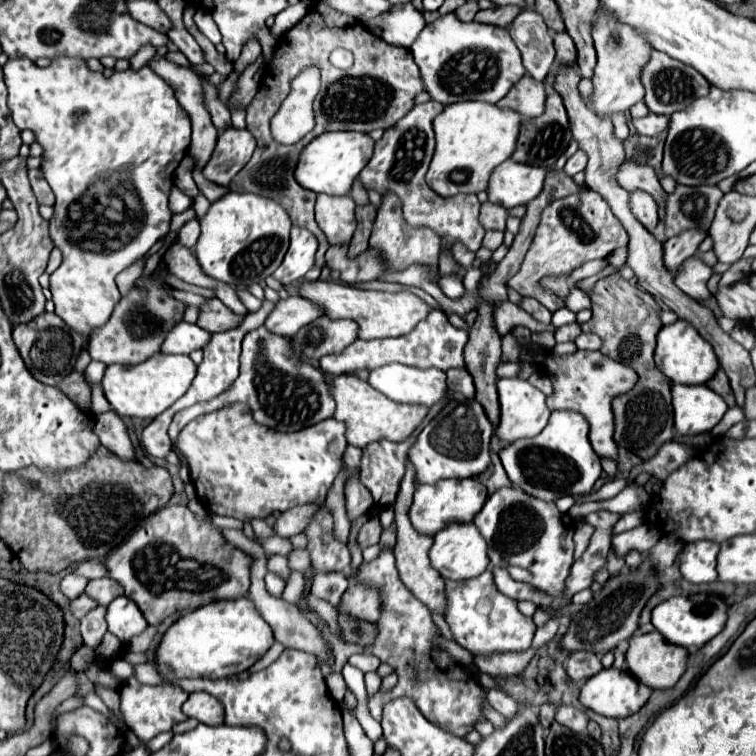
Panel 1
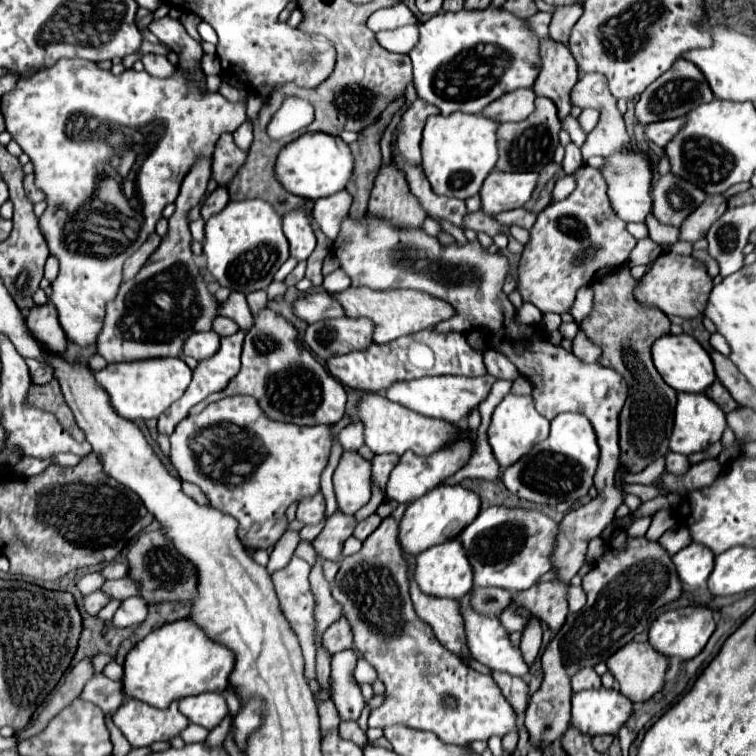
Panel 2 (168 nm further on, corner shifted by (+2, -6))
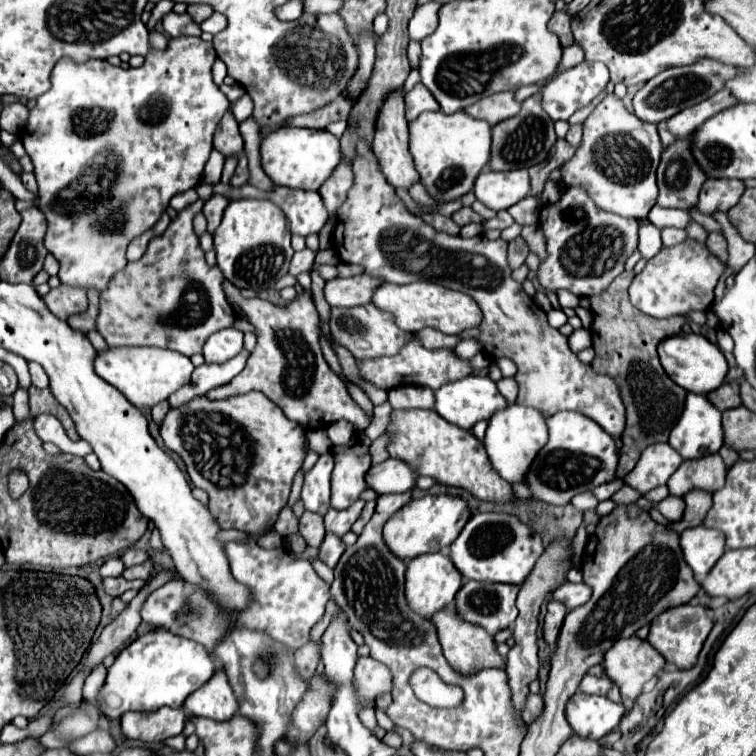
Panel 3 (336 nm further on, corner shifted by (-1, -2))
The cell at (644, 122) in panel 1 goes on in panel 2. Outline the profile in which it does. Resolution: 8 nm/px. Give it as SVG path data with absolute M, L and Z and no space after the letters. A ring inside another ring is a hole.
M677 117L677 119L667 119L667 121L657 121L647 125L647 139L653 141L659 147L665 147L673 135L677 135L677 131L685 125L685 117Z

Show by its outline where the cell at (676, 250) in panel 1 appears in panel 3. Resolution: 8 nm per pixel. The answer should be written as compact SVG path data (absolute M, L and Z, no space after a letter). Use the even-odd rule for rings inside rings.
M708 179L702 185L700 201L696 209L704 215L712 215L718 211L728 211L734 207L744 193L744 183L740 179Z

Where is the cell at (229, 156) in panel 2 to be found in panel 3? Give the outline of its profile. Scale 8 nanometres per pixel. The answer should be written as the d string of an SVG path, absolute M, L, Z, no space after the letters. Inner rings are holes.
M230 111L224 115L214 133L214 149L220 151L224 157L234 157L244 151L244 141L238 131L238 121Z

